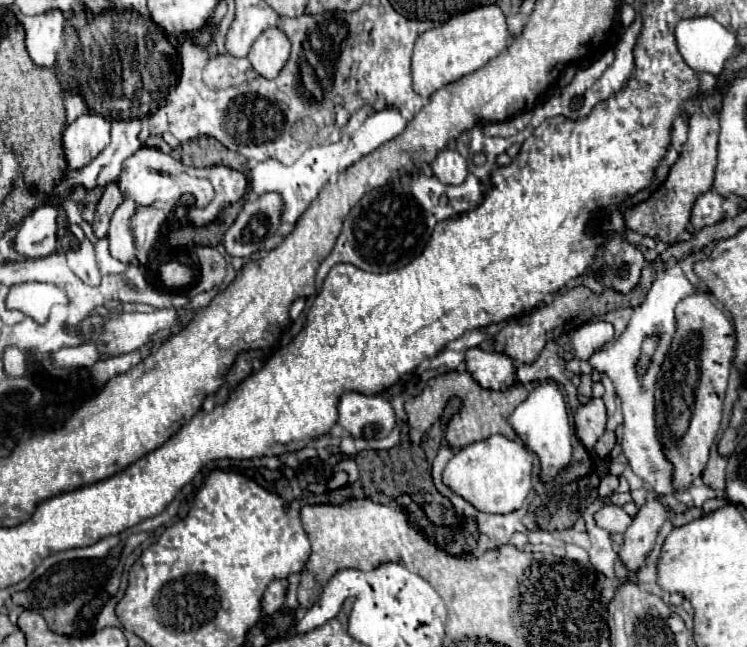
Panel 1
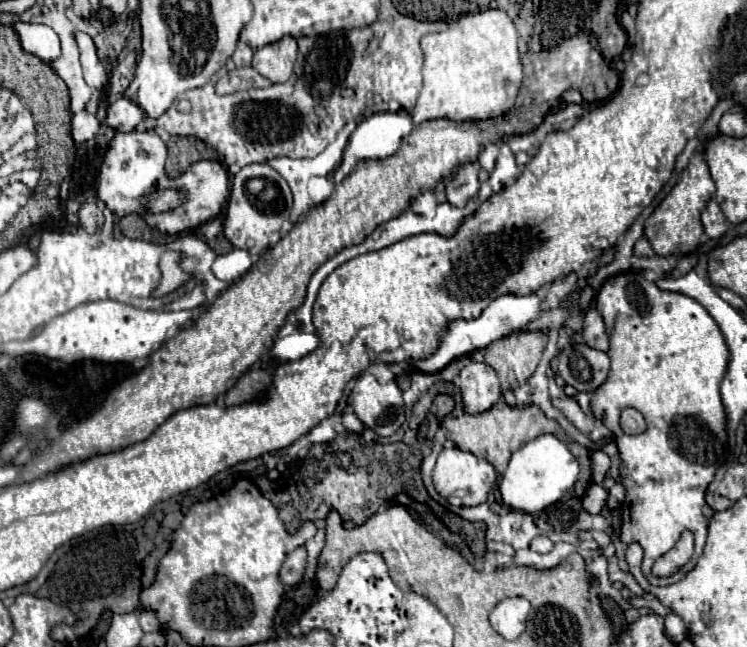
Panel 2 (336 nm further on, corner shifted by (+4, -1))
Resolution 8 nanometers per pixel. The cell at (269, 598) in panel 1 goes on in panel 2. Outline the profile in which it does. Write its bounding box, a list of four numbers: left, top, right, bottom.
[281,547,307,585]

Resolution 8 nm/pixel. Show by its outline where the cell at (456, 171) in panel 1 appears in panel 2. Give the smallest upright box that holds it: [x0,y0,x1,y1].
[447,163,481,209]

